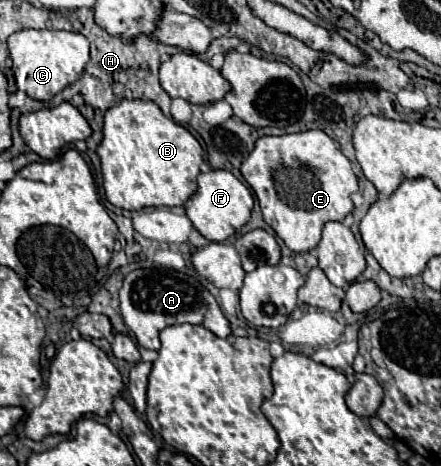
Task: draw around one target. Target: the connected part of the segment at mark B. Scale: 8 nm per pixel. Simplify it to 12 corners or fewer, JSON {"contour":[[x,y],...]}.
{"contour":[[154,102],[104,114],[106,200],[182,206],[200,142]]}

